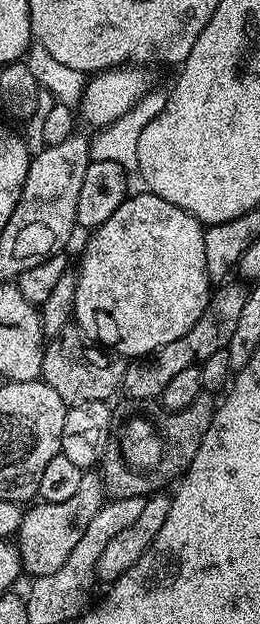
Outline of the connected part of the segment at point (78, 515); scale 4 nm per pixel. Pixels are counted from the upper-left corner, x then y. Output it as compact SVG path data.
M94 472L83 473L80 489L69 500L64 500L60 504L35 501L29 507L31 510L27 509L23 513L22 523L16 533L18 559L22 561L23 571L27 575L30 573L34 578L48 576L48 572L58 571L64 565L64 560L68 560L72 548L76 548L80 536L84 536L92 516L100 512L103 501L102 479Z

